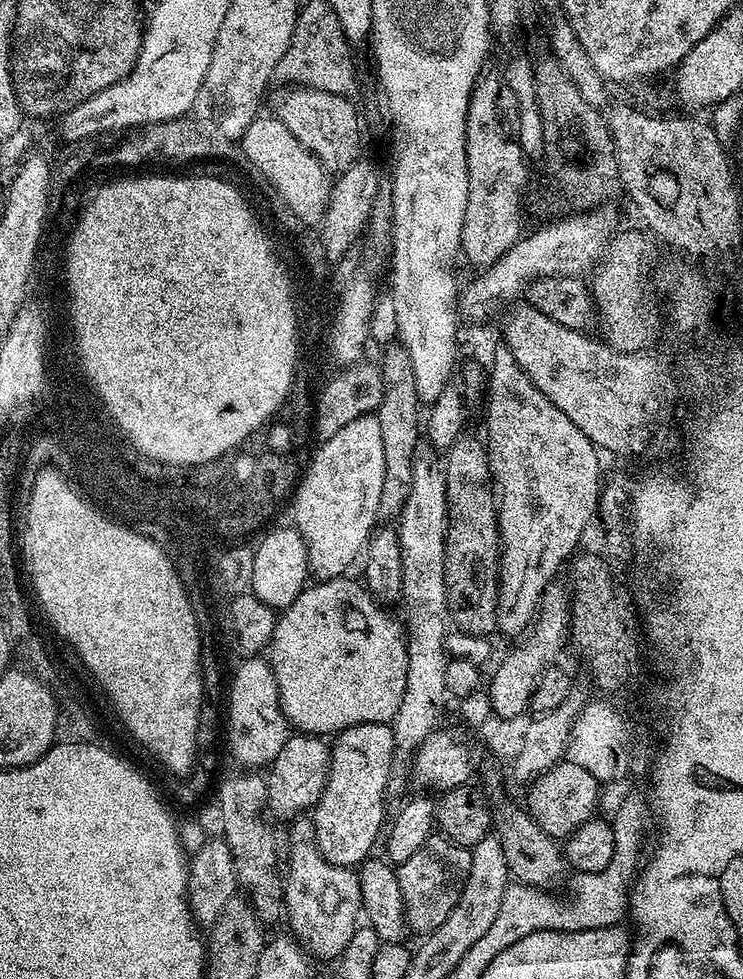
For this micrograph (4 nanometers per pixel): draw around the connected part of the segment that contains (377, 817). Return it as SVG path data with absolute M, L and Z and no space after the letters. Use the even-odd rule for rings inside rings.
M391 723L355 724L339 733L335 740L336 745L333 743L330 748L328 781L324 793L320 795L320 801L311 809L310 815L316 827L316 845L322 858L326 858L326 862L334 866L356 868L373 855L372 847L379 836L381 839L382 829L385 827L384 791L387 790L388 779L392 776L392 756L394 760L397 755L396 743Z

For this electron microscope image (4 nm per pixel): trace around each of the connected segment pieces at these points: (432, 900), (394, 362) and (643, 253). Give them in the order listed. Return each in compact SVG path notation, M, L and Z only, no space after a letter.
M433 834L418 850L418 854L406 858L396 868L398 886L402 886L404 913L409 929L413 933L427 934L445 922L447 915L454 909L466 886L470 874L471 854L469 849L440 834Z
M393 342L383 349L378 359L378 367L384 379L384 397L376 407L375 417L378 430L382 430L382 450L386 470L382 482L380 499L380 516L386 518L388 513L401 509L401 500L410 494L412 489L412 461L418 455L416 439L422 436L422 401L414 386L414 365L410 363L410 353L399 342Z
M647 231L625 232L613 241L591 273L590 291L592 300L596 303L599 319L602 321L602 328L604 324L604 343L619 352L644 354L657 347L656 316L652 316L654 302L650 296L648 281L655 242Z

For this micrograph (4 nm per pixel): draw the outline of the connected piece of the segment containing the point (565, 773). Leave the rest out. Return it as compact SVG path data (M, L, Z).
M562 760L538 776L529 789L531 790L528 794L526 808L532 820L552 839L564 840L585 822L593 819L600 783L585 768Z

